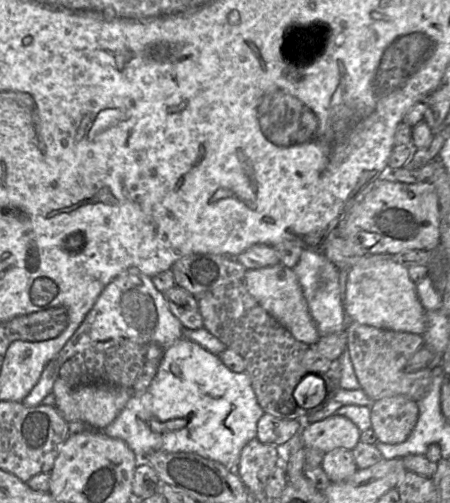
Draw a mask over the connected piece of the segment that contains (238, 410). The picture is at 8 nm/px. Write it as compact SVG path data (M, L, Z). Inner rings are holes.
M128 269L103 289L81 325L48 362L39 381L22 403L28 407L40 405L52 392L61 366L97 342L127 338L140 344L157 344L163 348L164 354L151 384L143 394L133 394L120 414L103 432L107 436L125 441L139 461L143 461L152 451L192 452L236 470L240 453L249 441L257 437L257 423L265 412L258 403L249 375L245 371L236 373L229 370L217 355L186 339L183 330L181 322L168 308L165 296L155 288L152 277L137 269Z

